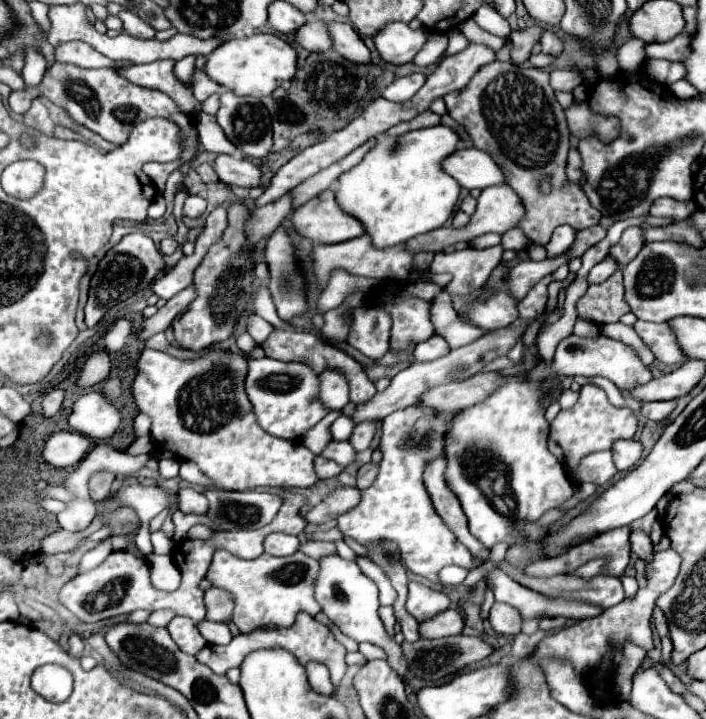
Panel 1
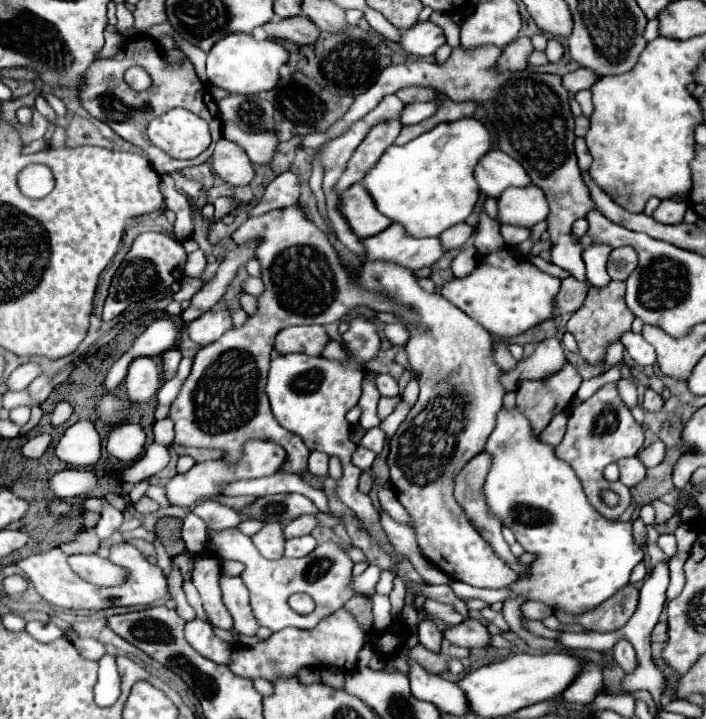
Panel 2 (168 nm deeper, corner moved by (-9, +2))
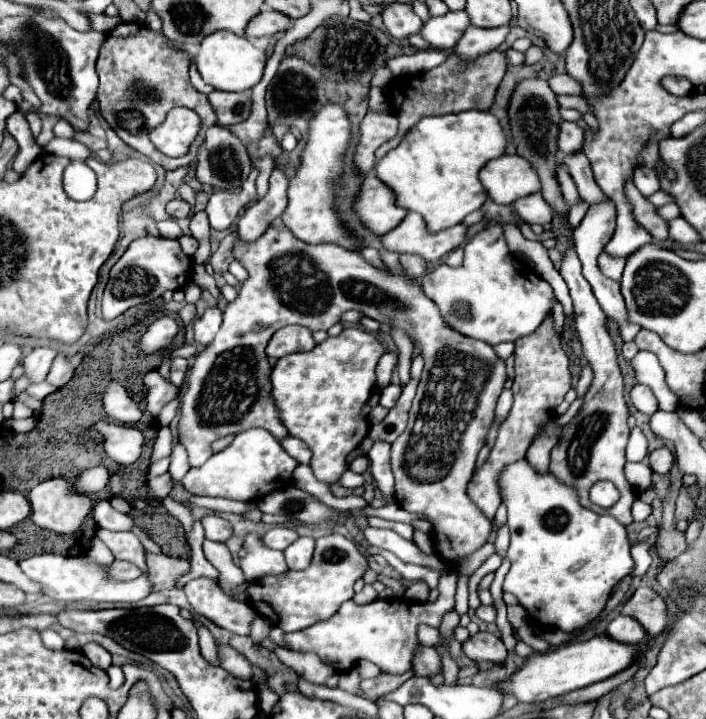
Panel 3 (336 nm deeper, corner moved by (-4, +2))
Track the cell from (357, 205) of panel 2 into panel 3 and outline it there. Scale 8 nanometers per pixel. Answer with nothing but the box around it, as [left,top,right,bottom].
[355,173,407,235]

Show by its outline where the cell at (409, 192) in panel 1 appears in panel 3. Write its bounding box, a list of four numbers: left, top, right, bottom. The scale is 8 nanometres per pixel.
[375,109,507,231]

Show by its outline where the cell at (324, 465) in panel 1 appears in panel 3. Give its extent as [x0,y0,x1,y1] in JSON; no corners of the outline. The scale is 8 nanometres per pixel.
[281,435,311,465]

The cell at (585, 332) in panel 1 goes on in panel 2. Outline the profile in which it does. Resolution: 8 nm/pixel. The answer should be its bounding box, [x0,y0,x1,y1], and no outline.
[604,341,624,371]

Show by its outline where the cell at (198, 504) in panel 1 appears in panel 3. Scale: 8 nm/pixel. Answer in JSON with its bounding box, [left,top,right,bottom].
[201,515,233,543]

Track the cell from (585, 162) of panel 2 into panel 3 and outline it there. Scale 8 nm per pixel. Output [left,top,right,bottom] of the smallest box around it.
[557,121,583,155]

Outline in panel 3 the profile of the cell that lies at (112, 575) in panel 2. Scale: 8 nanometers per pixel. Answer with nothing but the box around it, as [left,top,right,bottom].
[109,561,141,581]

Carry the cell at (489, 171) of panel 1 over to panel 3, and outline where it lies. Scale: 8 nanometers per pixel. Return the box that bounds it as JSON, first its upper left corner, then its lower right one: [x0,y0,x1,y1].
[479,155,541,205]

